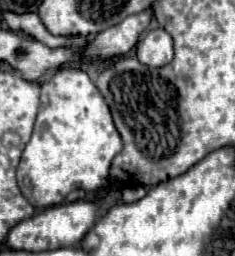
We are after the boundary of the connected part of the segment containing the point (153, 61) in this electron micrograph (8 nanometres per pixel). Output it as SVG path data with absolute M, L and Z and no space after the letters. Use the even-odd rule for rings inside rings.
M152 29L136 45L138 61L148 67L164 67L174 57L174 41L164 29Z

